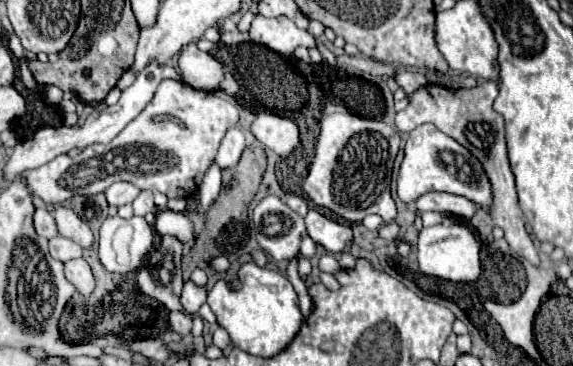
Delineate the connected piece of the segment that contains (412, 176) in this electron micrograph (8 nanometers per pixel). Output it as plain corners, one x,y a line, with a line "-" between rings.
421,125
409,133
405,145
405,159
401,163
399,177
397,177
397,193
401,201
411,203
429,191
445,191
445,193
467,197
487,213
491,211
493,205
491,183
479,159
471,155
471,151
459,145
455,139
441,133
435,125

